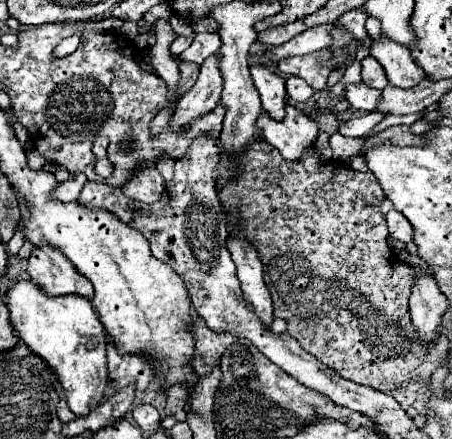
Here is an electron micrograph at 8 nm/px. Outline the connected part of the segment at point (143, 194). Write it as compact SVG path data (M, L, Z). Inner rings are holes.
M143 170L141 174L137 174L137 178L133 178L133 182L127 182L123 188L123 194L145 202L145 204L153 204L161 198L163 194L163 176L157 170Z

